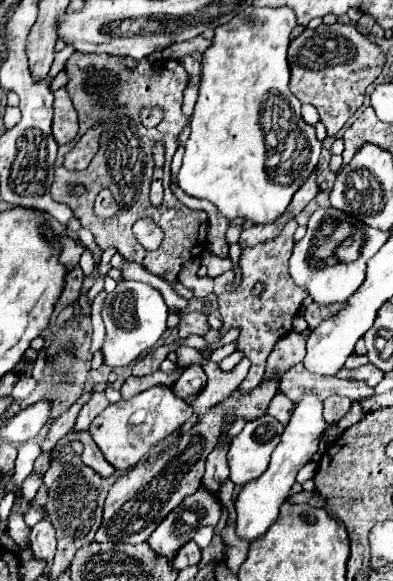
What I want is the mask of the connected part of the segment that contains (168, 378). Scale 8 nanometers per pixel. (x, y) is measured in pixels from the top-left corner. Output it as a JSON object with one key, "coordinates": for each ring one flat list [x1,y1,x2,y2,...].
{"coordinates":[[157,370,155,374,149,374,149,376,143,376,143,378,129,376,129,378,123,382,123,386,121,386,119,392,121,392,121,398,123,398,123,400,129,400,129,398,133,398,135,394,139,394,139,392,151,388,151,386,157,386,157,384,171,386,175,380,177,380,177,376,173,376,173,374,165,374,165,372]]}

